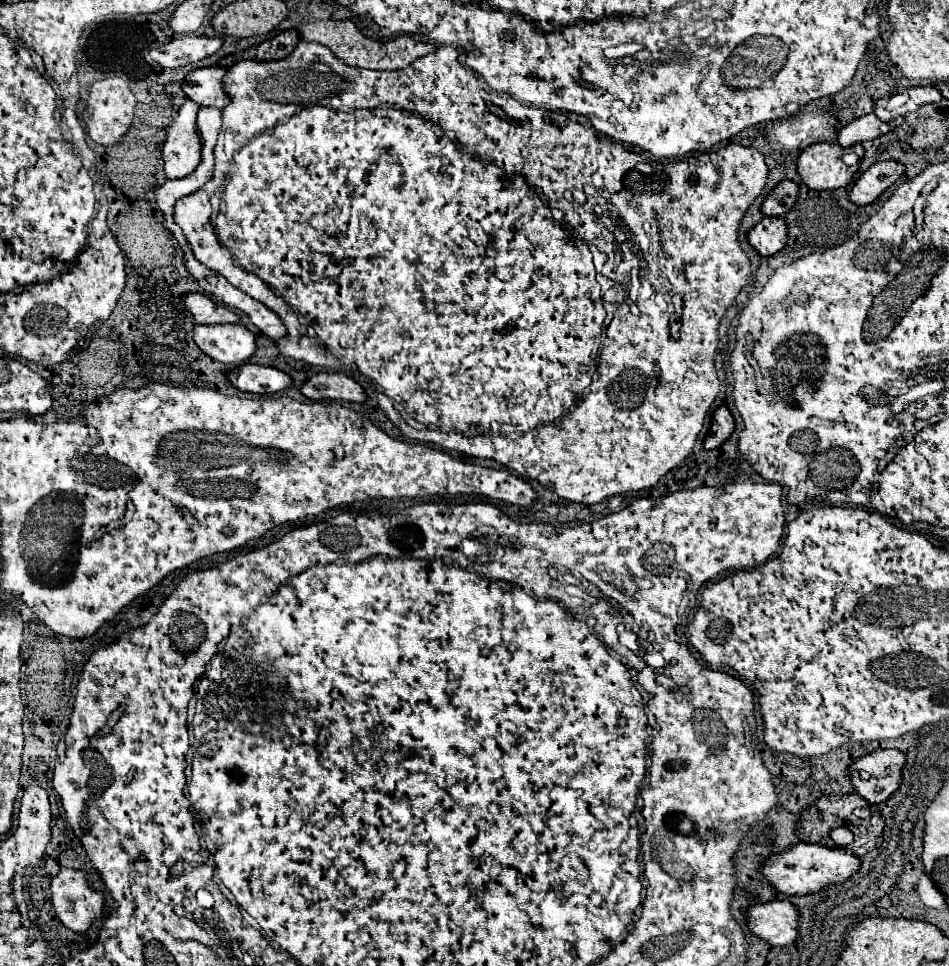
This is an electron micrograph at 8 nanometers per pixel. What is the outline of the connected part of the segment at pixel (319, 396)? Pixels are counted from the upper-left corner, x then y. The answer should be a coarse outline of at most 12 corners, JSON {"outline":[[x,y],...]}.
{"outline":[[316,373],[300,393],[314,401],[362,403],[364,389],[342,373]]}

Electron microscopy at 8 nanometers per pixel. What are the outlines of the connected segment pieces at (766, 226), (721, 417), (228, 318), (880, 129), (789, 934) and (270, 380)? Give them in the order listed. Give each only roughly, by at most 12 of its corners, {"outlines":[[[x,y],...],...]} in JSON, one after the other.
{"outlines":[[[764,217],[748,233],[748,243],[762,255],[778,253],[788,227],[778,217]],[[726,405],[712,415],[704,449],[720,447],[734,431]],[[186,293],[198,325],[238,323],[238,315],[204,293]],[[868,113],[838,133],[838,143],[850,147],[896,129],[904,119],[886,123]],[[790,901],[756,903],[748,929],[770,945],[790,945],[798,911]],[[262,365],[234,367],[228,381],[246,393],[274,395],[292,379]]]}

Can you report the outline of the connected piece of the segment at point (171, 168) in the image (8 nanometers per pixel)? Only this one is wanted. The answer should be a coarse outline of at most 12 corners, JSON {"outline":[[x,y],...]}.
{"outline":[[182,103],[168,125],[166,179],[190,175],[200,163],[196,103]]}

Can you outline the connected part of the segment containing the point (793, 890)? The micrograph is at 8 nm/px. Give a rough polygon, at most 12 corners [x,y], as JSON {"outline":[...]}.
{"outline":[[796,843],[762,877],[782,895],[842,883],[860,869],[846,849]]}

